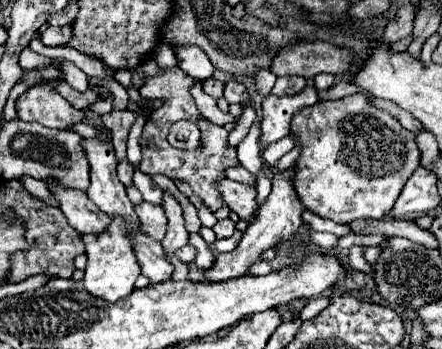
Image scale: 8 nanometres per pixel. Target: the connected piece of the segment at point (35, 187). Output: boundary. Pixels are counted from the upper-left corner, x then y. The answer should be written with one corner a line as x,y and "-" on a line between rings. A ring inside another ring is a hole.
22,177
20,183
26,185
26,191
28,191
30,195
34,195
34,197
46,201
48,205
58,205
58,201
52,197
52,193
50,193
50,189
44,185
44,181
34,181
34,179
30,179
30,177

